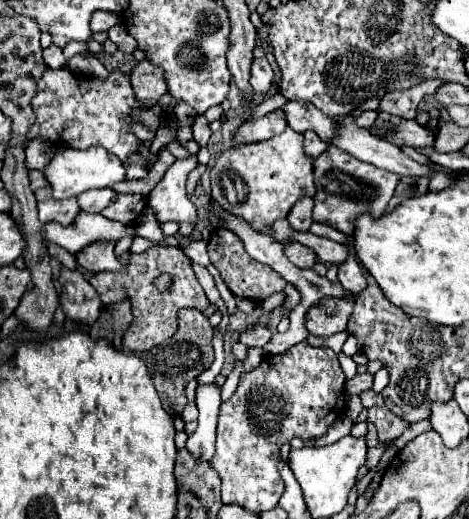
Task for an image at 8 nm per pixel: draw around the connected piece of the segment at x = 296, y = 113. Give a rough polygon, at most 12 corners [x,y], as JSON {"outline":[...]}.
{"outline":[[288,102],[290,128],[314,130],[326,144],[338,124],[308,102]]}

